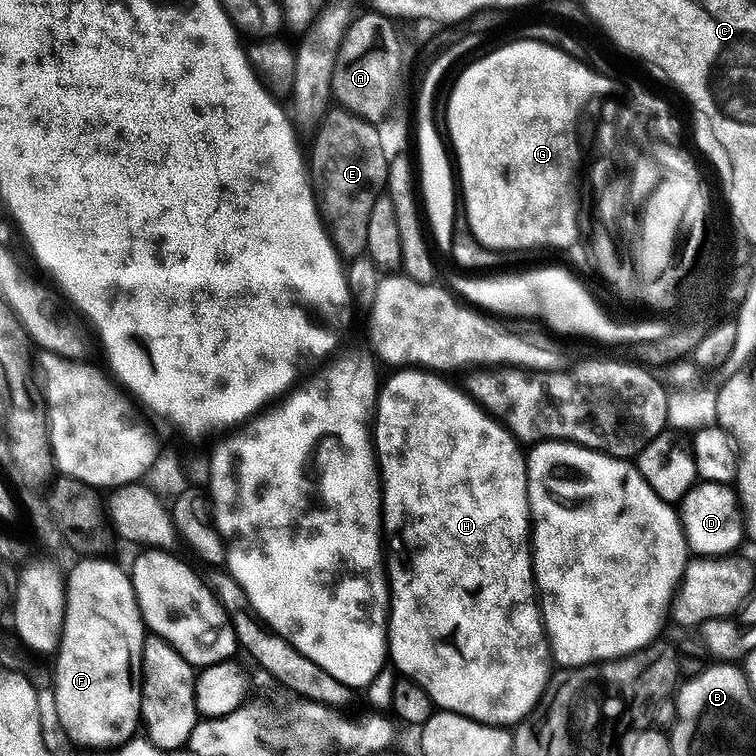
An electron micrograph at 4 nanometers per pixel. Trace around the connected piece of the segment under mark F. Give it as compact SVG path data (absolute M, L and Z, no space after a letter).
M80 558L72 569L66 572L66 587L64 589L64 625L60 635L60 647L54 653L56 659L56 677L52 680L52 700L56 703L56 720L60 728L80 748L119 748L126 741L133 739L141 727L140 719L140 667L142 666L142 646L146 629L144 619L140 616L140 607L134 594L131 575L115 564L112 558Z

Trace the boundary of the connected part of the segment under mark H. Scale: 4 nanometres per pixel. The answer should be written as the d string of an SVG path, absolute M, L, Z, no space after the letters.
M415 366L396 370L379 389L374 409L374 447L380 469L380 501L382 502L382 532L386 537L386 575L390 589L388 609L388 655L391 667L400 676L408 676L426 694L430 694L437 709L462 714L483 724L515 726L532 713L532 707L542 698L554 671L554 661L548 650L548 636L540 618L536 579L532 573L532 518L528 511L528 461L515 436L493 416L489 416L463 387L451 384L451 379L431 370Z

